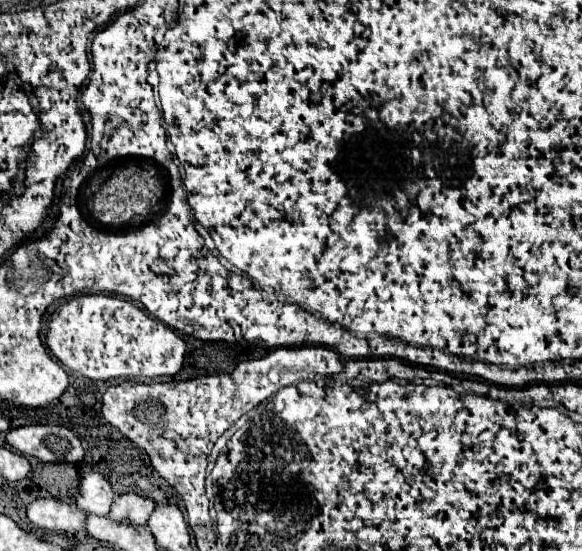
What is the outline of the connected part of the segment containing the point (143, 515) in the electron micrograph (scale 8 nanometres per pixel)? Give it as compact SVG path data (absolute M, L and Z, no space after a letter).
M121 494L115 498L109 518L113 522L129 522L137 526L145 526L151 512L155 510L155 502L137 494Z

